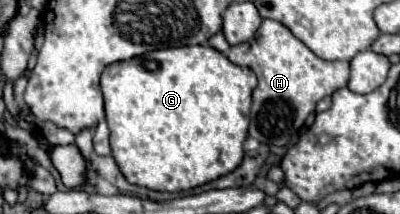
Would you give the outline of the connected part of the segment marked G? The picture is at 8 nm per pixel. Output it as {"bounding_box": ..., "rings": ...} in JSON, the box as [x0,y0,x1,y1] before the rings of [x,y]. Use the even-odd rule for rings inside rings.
{"bounding_box":[101,45,257,193],"rings":[[[209,45],[157,49],[141,57],[107,65],[101,73],[101,91],[111,131],[113,159],[123,171],[123,177],[133,185],[153,191],[179,193],[235,171],[245,155],[243,143],[247,139],[251,95],[255,87],[257,77],[251,69],[231,63]]]}

